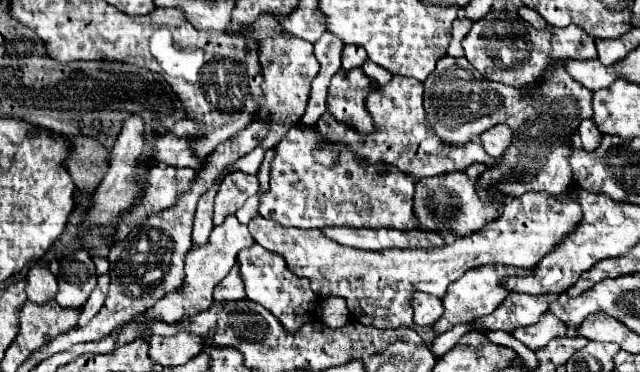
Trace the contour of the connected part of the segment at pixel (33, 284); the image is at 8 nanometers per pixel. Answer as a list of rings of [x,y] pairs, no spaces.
[[[35,263],[27,275],[27,297],[29,297],[29,301],[43,305],[43,303],[51,301],[55,297],[55,293],[57,293],[55,275],[49,271],[47,265]]]

